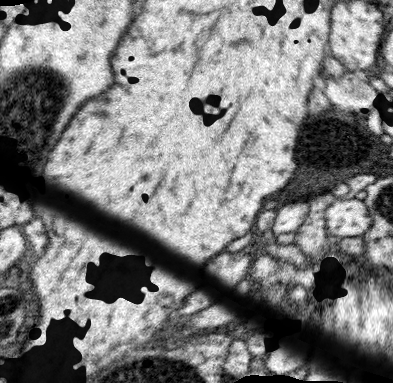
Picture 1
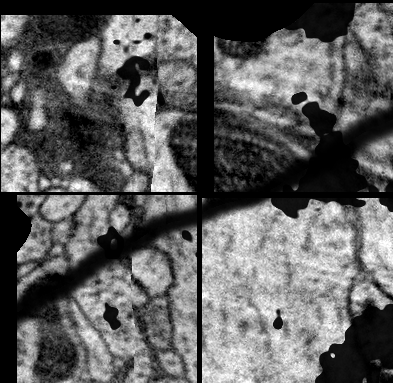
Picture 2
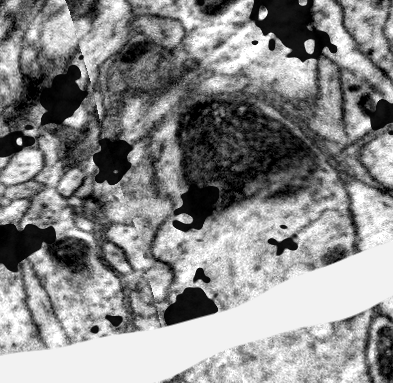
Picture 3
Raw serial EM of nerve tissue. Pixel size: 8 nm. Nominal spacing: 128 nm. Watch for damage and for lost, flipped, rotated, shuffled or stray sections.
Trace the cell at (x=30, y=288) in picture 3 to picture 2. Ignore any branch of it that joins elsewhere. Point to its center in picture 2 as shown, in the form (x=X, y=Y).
(x=100, y=369)

